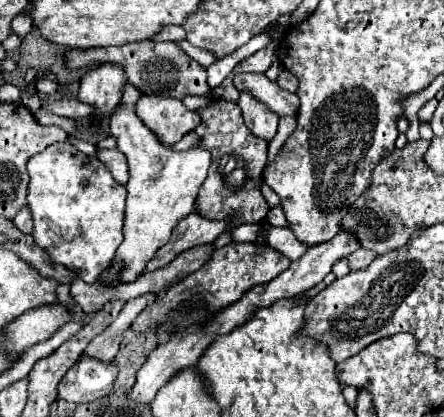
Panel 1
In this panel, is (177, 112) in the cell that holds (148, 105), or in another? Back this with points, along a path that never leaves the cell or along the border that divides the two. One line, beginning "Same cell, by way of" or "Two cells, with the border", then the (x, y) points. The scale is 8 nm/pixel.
Same cell, by way of (160, 107)

